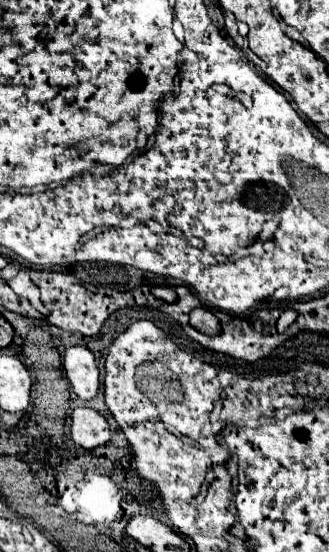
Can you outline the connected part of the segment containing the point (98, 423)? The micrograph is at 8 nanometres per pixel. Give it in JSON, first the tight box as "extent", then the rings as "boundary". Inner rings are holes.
{"extent":[70,408,110,450],"boundary":[[[76,408],[72,412],[70,436],[76,446],[92,450],[110,440],[110,426],[102,414],[92,408]]]}

